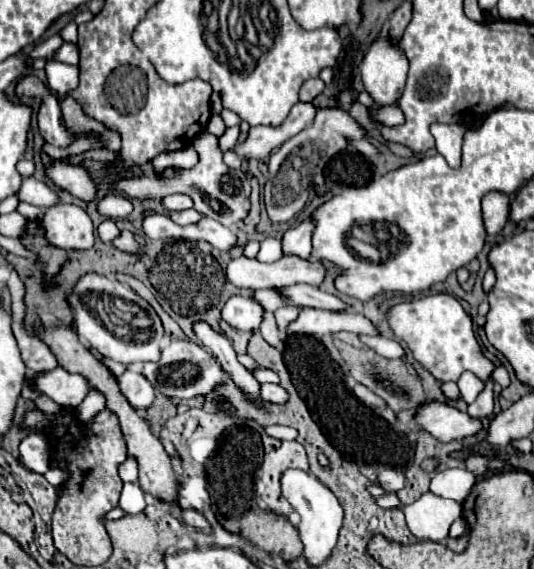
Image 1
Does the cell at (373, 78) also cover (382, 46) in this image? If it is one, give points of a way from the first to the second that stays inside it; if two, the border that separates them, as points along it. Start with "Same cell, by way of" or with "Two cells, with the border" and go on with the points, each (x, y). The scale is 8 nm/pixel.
Same cell, by way of (373, 62)

